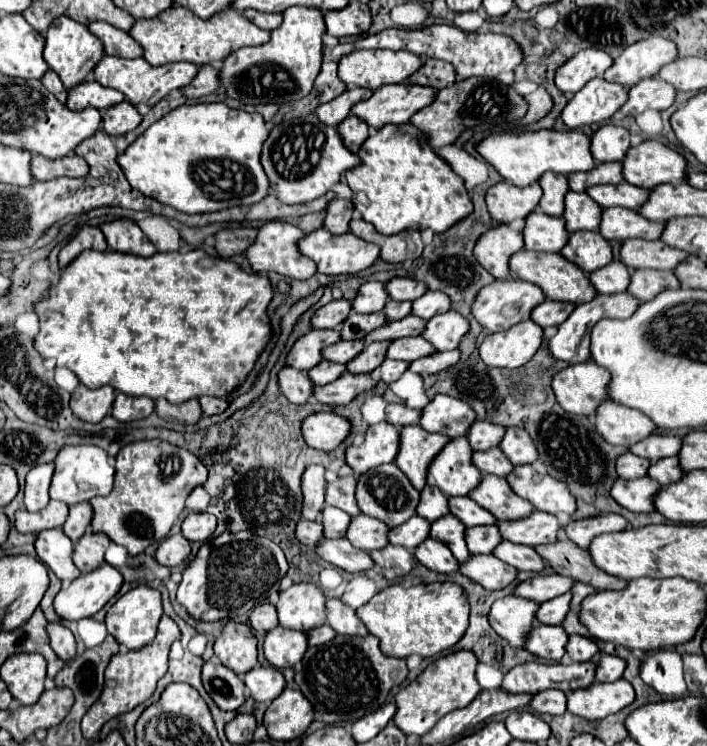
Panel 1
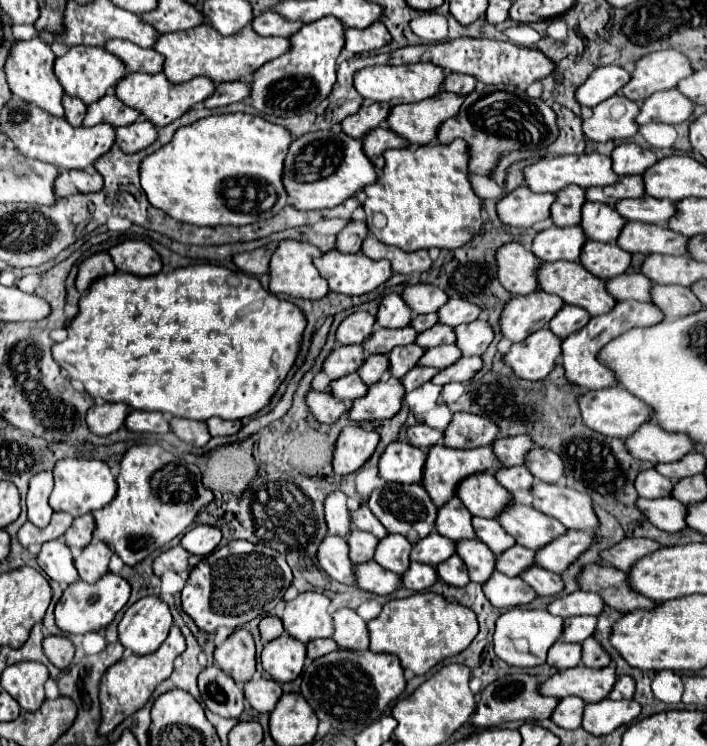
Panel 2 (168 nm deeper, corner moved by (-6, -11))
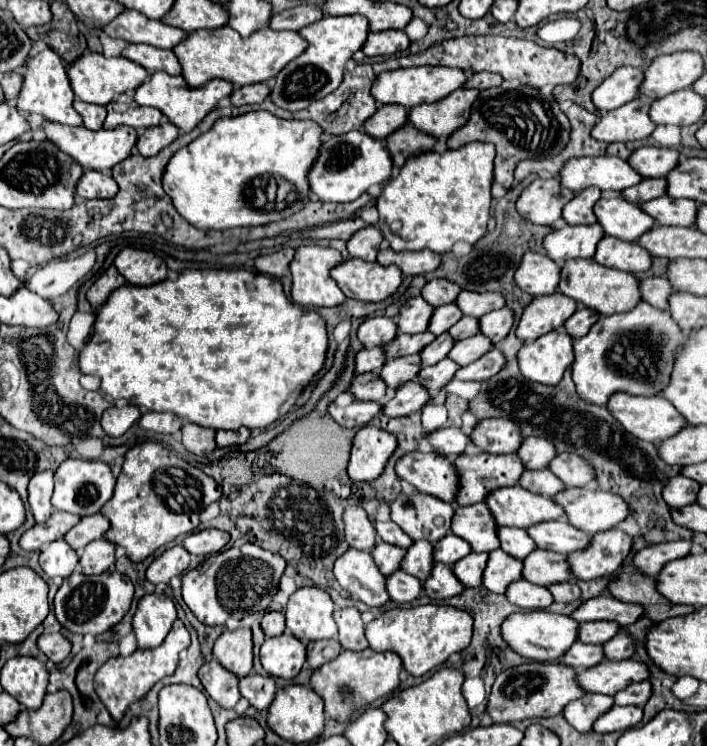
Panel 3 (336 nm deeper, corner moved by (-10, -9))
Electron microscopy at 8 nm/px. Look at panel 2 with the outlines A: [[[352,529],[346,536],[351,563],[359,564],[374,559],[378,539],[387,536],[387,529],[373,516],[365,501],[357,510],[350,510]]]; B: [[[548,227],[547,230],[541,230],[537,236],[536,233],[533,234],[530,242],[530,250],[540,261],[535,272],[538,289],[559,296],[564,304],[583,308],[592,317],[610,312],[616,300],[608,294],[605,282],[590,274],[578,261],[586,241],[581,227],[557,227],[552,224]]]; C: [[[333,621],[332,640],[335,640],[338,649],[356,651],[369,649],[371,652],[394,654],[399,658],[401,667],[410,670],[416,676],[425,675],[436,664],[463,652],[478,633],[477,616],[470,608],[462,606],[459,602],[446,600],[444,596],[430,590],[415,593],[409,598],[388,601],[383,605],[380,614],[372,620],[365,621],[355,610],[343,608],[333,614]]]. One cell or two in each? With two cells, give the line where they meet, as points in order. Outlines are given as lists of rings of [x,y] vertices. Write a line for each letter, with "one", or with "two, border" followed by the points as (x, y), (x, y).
A: two, border (353, 528), (369, 532), (377, 539)
B: two, border (540, 261), (555, 261), (558, 259), (577, 261)
C: two, border (366, 621), (369, 636), (368, 648)

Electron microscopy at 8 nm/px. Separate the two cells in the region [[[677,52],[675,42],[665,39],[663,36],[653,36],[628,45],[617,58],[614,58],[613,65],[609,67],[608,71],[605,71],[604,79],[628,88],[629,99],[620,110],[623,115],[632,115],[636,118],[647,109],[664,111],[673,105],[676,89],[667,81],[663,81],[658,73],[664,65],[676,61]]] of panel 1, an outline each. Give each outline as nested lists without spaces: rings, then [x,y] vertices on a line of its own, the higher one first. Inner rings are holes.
[[[653,36],[628,45],[614,58],[613,65],[605,71],[604,79],[631,88],[637,82],[658,76],[660,69],[676,61],[676,43],[663,36]]]
[[[659,76],[641,80],[635,86],[628,88],[629,99],[620,111],[623,115],[632,115],[635,118],[647,109],[664,111],[673,105],[675,92],[675,87]]]

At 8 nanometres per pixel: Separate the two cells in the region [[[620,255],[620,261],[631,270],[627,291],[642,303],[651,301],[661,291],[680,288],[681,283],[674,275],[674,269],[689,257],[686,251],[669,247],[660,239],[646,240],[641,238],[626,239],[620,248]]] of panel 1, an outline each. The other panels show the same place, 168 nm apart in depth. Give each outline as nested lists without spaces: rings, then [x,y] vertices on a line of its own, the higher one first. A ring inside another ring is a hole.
[[[626,239],[620,248],[621,262],[629,270],[655,269],[674,271],[677,265],[688,259],[686,251],[674,249],[660,239]]]
[[[635,269],[630,272],[628,293],[637,297],[640,302],[647,303],[661,291],[680,288],[681,283],[674,271],[655,269]]]

